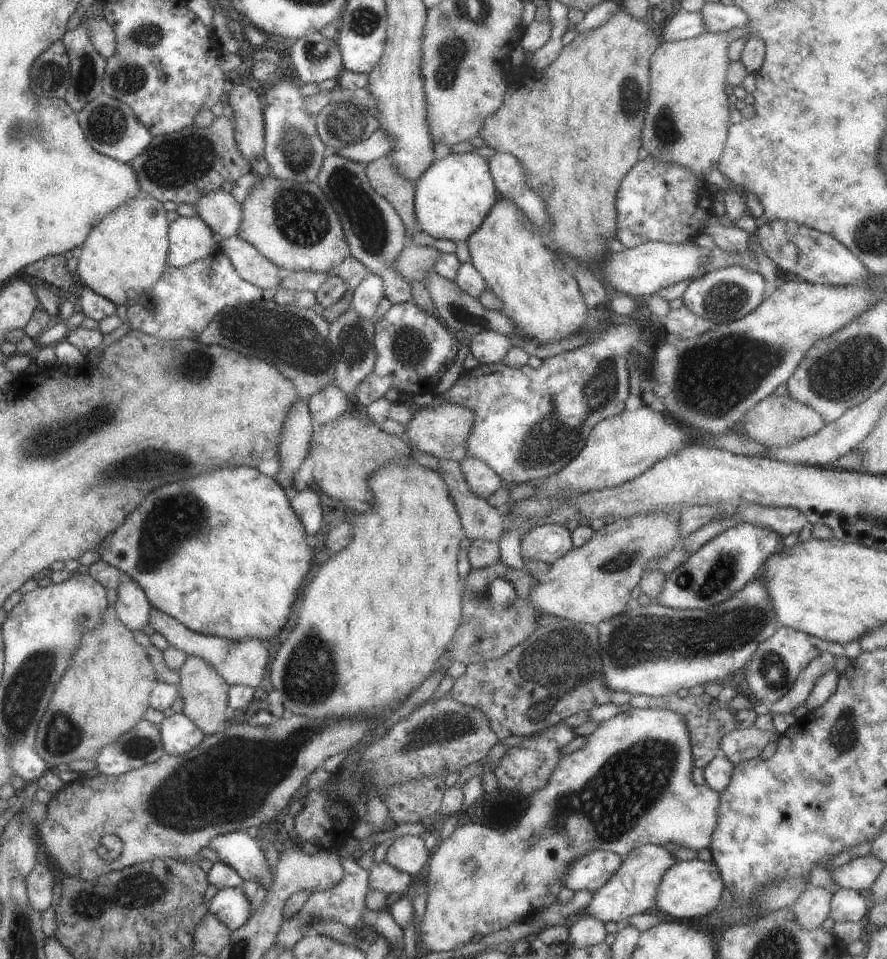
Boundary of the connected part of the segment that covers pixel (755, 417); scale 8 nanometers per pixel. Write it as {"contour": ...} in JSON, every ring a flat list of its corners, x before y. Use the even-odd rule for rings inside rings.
{"contour":[[772,393,754,406,752,416,744,424,743,434,761,445,786,446,794,440,802,440,810,434,816,434,824,426,826,426,826,422,822,420,822,416,809,406,796,402,790,396,776,396]]}

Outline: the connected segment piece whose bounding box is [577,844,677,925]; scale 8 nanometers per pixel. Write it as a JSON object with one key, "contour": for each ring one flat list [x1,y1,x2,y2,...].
{"contour":[[647,844,636,848,623,858,622,866,616,870,616,874,598,892,593,892,590,904,581,910,577,917,590,916,600,922,614,921,621,925,630,916,650,910,655,905,658,886,664,872,668,872,668,868,672,868,676,861,672,852,662,845]]}

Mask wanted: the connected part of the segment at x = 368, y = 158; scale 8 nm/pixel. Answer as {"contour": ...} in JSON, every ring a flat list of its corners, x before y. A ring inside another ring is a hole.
{"contour":[[382,128,376,129,369,137,366,137,366,140,358,141,358,144,349,144,344,148,328,148,329,153,340,154,346,160,355,163,369,163,374,159,386,157,390,154,390,150,392,150,392,140]]}

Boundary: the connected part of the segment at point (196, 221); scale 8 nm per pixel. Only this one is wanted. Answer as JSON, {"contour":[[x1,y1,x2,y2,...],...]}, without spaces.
{"contour":[[197,215,180,216,171,222,168,240,167,264,182,268,210,256,218,248,220,238]]}

